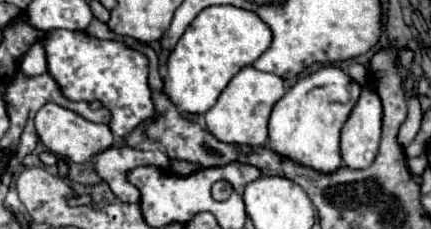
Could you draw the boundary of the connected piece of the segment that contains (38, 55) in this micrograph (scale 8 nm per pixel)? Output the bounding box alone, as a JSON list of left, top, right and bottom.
[20,44,46,78]

